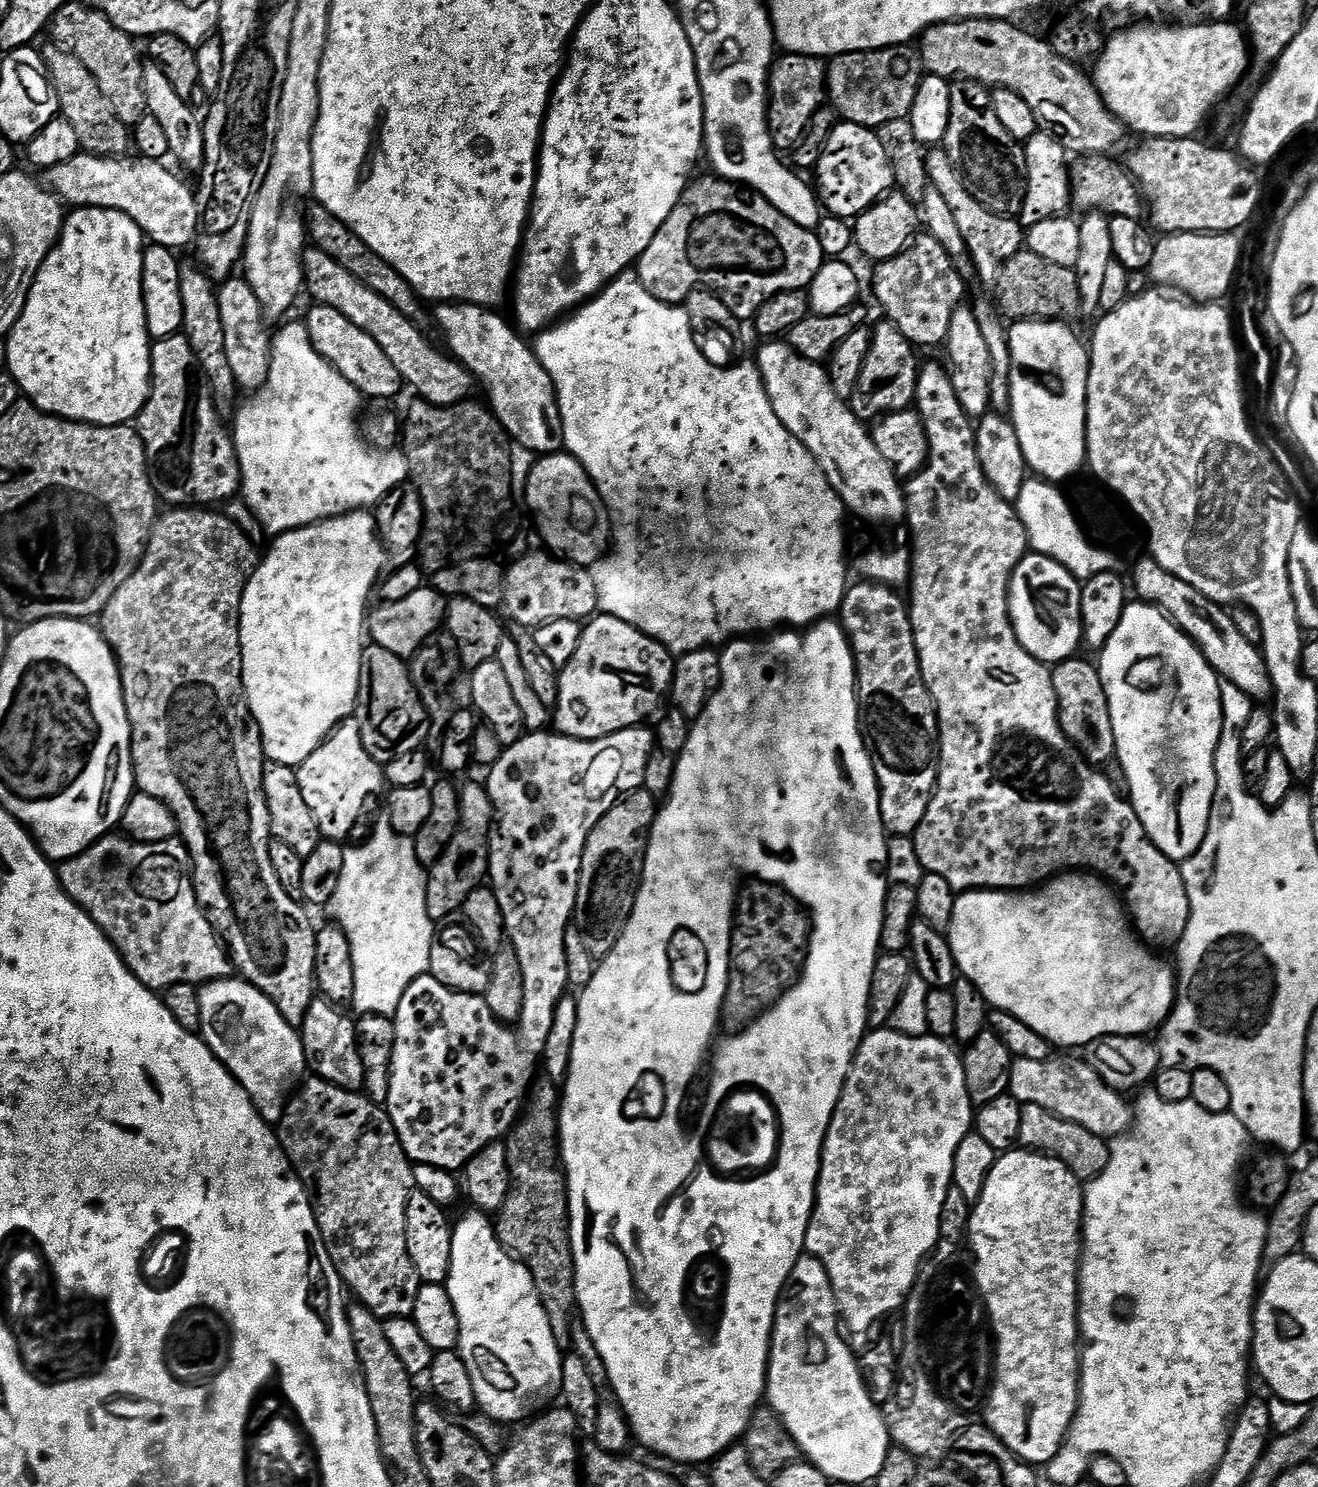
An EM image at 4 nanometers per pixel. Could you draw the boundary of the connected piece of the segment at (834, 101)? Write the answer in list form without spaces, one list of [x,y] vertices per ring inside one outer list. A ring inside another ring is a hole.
[[[897,46],[895,48],[879,48],[869,52],[847,52],[841,56],[833,56],[827,61],[828,91],[827,99],[835,108],[837,117],[849,124],[857,124],[863,128],[877,129],[886,122],[907,120],[911,107],[918,95],[919,84],[926,73],[920,62],[919,51],[912,46]]]

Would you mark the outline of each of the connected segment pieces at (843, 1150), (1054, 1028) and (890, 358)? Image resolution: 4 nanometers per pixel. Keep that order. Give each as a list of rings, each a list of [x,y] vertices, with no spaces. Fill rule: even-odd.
[[[890,1026],[869,1031],[860,1042],[856,1057],[852,1063],[850,1074],[844,1083],[842,1094],[838,1098],[838,1106],[834,1110],[834,1118],[828,1127],[824,1139],[824,1148],[820,1151],[820,1177],[816,1183],[816,1205],[810,1218],[810,1226],[806,1230],[804,1247],[807,1255],[818,1258],[822,1266],[826,1266],[826,1274],[830,1278],[830,1286],[834,1290],[838,1315],[843,1327],[848,1328],[847,1335],[853,1352],[860,1354],[869,1347],[868,1331],[879,1322],[883,1316],[891,1312],[899,1313],[912,1287],[916,1284],[916,1275],[920,1266],[932,1255],[936,1243],[940,1240],[940,1223],[942,1222],[942,1206],[946,1202],[946,1194],[954,1187],[954,1154],[958,1150],[958,1142],[966,1138],[974,1128],[974,1105],[966,1090],[966,1074],[964,1061],[959,1051],[952,1049],[953,1045],[946,1040],[940,1040],[934,1035],[907,1036],[896,1032]]]
[[[1073,870],[1063,873],[1031,890],[1018,892],[978,892],[959,893],[954,902],[954,918],[950,918],[947,933],[948,945],[956,959],[956,967],[963,979],[974,982],[978,990],[988,999],[992,1008],[1014,1014],[1030,1030],[1038,1030],[1042,1038],[1046,1038],[1053,1046],[1061,1044],[1064,1048],[1080,1048],[1101,1040],[1103,1036],[1144,1036],[1152,1034],[1167,1020],[1176,1004],[1178,977],[1173,965],[1163,960],[1163,955],[1157,954],[1145,944],[1136,934],[1136,929],[1122,903],[1121,897],[1101,877],[1089,874],[1083,870]]]
[[[891,322],[872,328],[870,354],[862,366],[862,374],[850,397],[852,413],[865,422],[875,422],[892,412],[911,409],[916,402],[916,387],[920,377],[921,361],[916,361],[917,349],[908,341],[906,334]]]

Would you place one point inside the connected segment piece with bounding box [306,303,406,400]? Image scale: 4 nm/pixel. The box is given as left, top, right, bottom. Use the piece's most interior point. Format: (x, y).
(348, 348)

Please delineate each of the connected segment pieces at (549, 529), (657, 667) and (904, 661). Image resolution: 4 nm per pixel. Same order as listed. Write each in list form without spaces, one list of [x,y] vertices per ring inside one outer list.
[[[561,450],[544,454],[528,472],[528,485],[524,496],[528,499],[528,508],[536,515],[536,524],[540,527],[540,536],[549,544],[557,557],[563,558],[577,566],[592,566],[609,551],[612,535],[612,521],[608,515],[608,505],[600,499],[596,487],[586,474],[586,470],[576,459]]]
[[[597,614],[591,617],[583,625],[574,658],[560,669],[558,702],[554,709],[555,731],[575,740],[601,740],[615,732],[643,725],[647,716],[655,717],[661,711],[660,703],[663,700],[665,703],[672,687],[673,667],[672,653],[652,636],[613,616]]]
[[[861,579],[844,593],[838,616],[856,656],[860,714],[880,787],[880,809],[889,837],[911,837],[926,818],[940,773],[940,719],[922,678],[909,605],[895,588]]]

